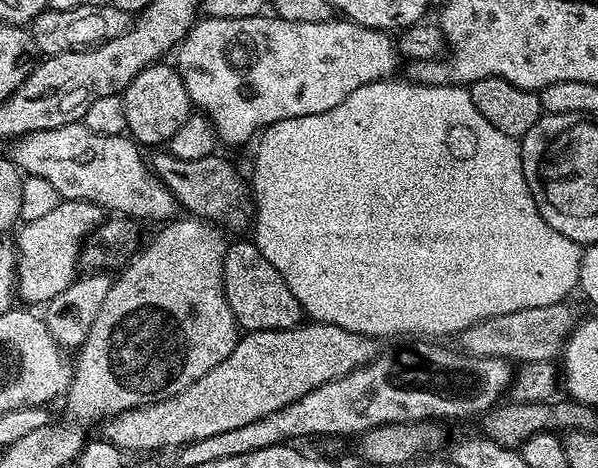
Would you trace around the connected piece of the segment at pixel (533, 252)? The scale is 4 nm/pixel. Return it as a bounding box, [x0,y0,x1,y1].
[252,78,582,338]

